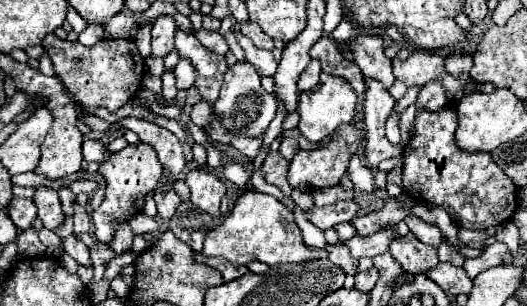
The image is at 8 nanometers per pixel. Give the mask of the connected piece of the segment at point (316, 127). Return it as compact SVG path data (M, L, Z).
M323 73L317 89L303 91L299 95L299 115L301 115L299 131L311 143L321 143L325 137L333 135L341 123L349 123L353 119L355 107L357 107L357 95L355 95L353 87L341 77Z

